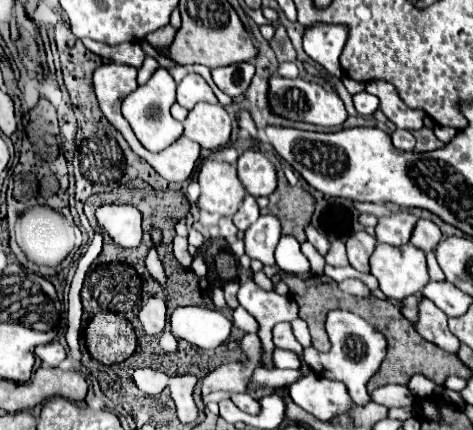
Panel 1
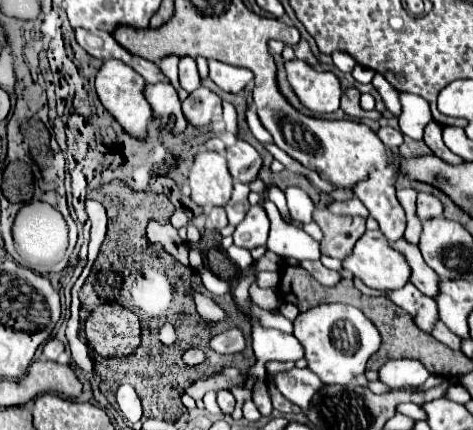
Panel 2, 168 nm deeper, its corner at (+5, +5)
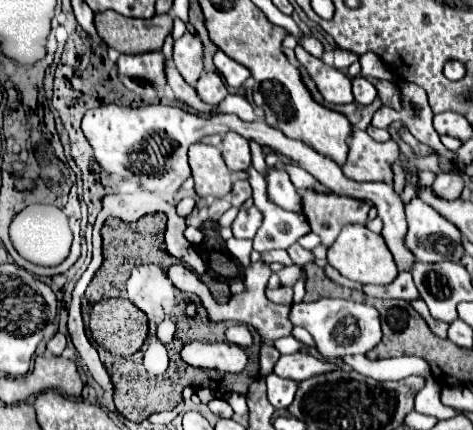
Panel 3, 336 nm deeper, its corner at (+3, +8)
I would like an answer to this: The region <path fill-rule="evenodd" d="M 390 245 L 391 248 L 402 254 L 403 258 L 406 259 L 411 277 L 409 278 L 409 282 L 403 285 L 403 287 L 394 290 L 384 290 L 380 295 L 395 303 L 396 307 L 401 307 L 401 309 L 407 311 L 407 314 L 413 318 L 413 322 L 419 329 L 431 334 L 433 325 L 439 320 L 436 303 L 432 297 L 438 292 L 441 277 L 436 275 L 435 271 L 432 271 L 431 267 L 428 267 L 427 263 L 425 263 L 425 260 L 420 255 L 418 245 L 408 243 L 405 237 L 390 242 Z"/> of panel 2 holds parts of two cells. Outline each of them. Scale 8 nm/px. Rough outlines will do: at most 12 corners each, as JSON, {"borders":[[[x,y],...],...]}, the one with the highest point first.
{"borders":[[[405,237],[390,242],[410,268],[413,283],[433,297],[441,277],[428,267],[418,245]],[[410,282],[380,295],[407,311],[431,334],[439,320],[436,303]]]}

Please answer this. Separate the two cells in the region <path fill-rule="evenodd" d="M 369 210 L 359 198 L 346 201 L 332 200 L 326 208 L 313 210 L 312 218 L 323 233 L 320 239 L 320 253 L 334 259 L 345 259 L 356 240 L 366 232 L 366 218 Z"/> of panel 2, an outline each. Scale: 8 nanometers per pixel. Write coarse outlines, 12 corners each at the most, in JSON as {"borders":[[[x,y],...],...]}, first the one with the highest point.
{"borders":[[[359,198],[327,202],[337,215],[369,217]],[[316,206],[321,256],[345,259],[366,232],[366,217]]]}

